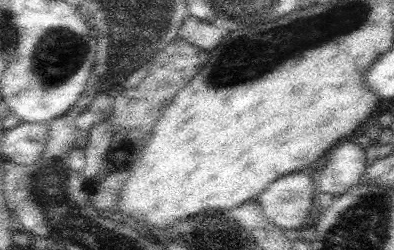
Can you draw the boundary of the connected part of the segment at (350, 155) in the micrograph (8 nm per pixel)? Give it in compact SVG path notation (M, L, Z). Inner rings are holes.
M344 141L334 147L334 154L321 164L317 172L316 187L332 196L342 196L360 182L366 172L366 152L356 141Z

